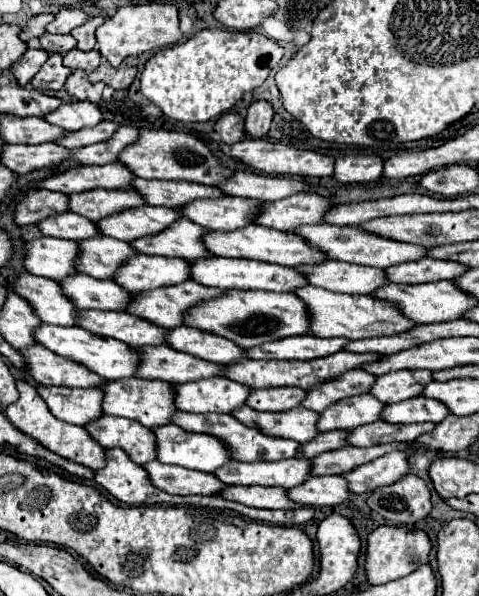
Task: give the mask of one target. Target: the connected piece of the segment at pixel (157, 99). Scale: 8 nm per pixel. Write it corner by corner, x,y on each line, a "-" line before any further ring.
201,30
187,42
159,50
145,64
141,94
173,120
207,122
227,112
245,92
261,86
281,58
283,48
259,32

